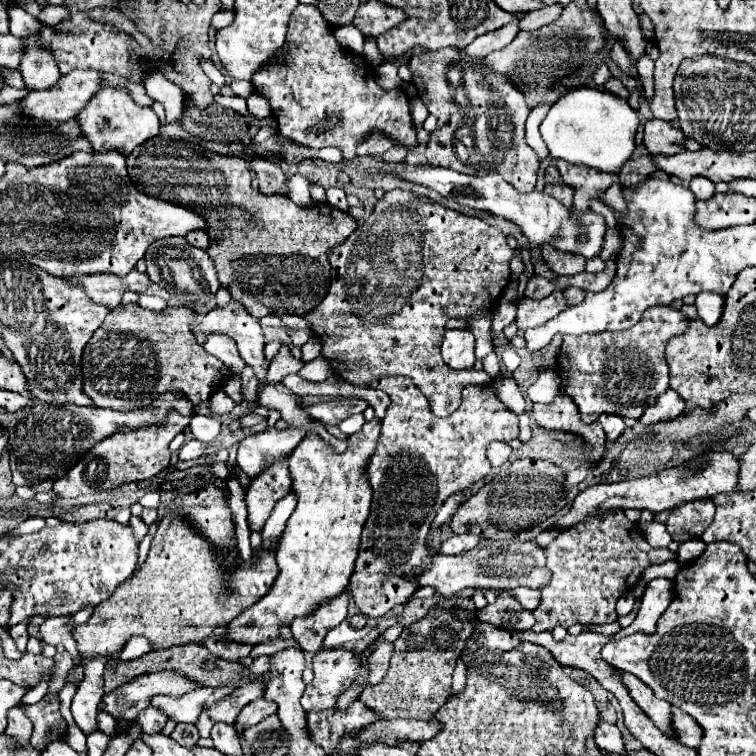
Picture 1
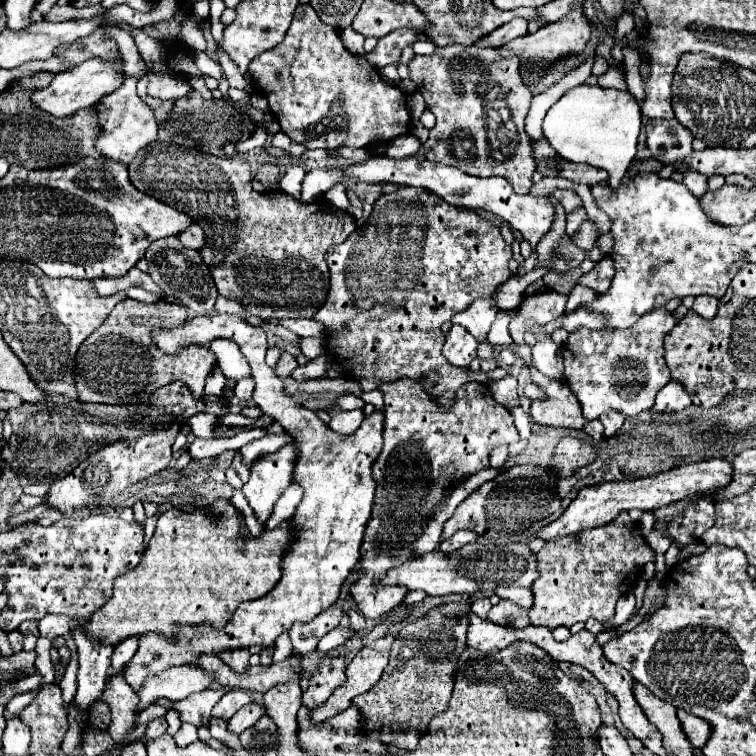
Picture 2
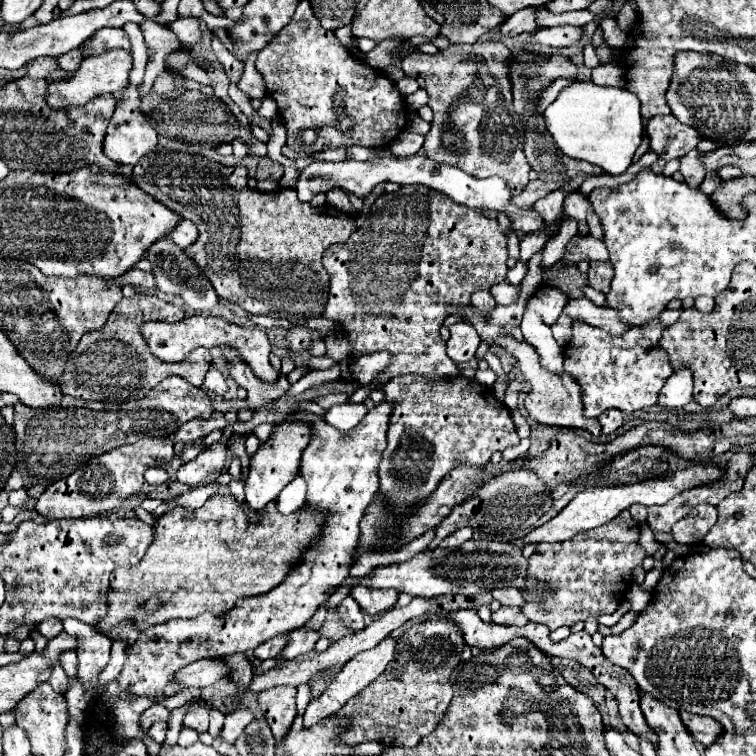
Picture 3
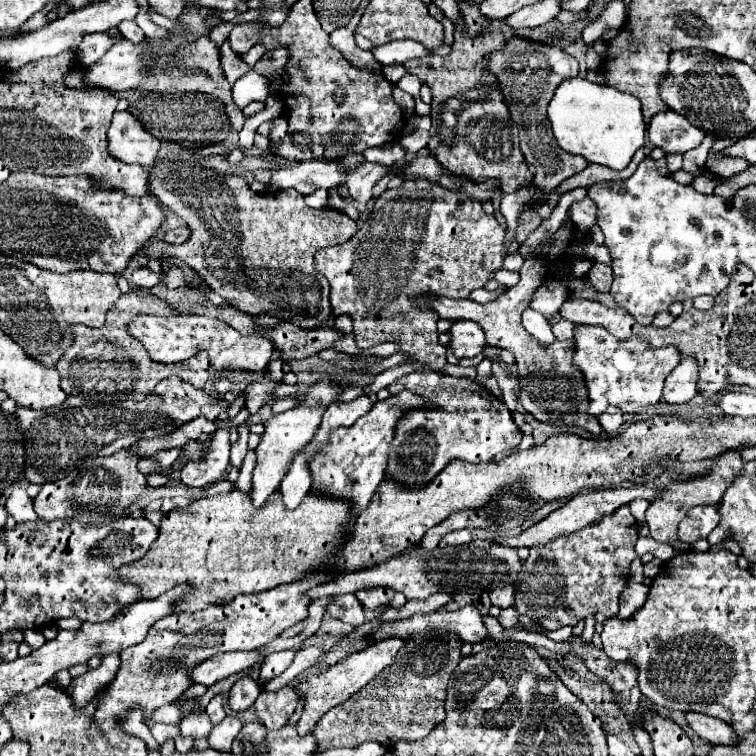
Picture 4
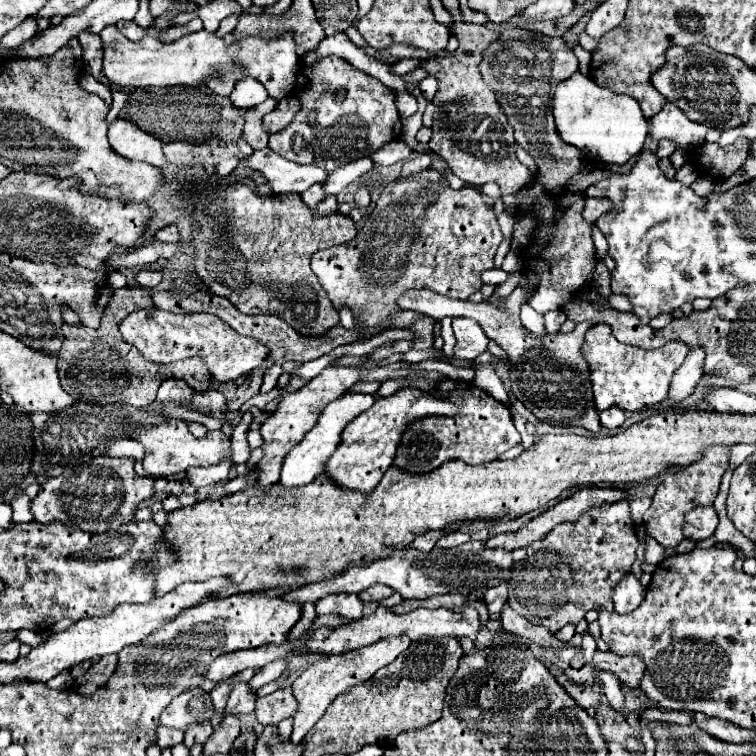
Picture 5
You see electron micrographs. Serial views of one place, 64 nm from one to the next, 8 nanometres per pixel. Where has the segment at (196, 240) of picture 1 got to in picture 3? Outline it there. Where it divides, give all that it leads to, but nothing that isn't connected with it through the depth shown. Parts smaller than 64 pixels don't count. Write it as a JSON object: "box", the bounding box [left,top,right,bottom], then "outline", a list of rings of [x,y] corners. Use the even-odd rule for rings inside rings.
{"box":[168,220,198,248],"outline":[[[182,220],[182,224],[178,224],[168,236],[170,236],[180,248],[186,248],[186,246],[190,246],[190,244],[196,240],[196,234],[198,234],[196,226],[194,226],[190,220]]]}

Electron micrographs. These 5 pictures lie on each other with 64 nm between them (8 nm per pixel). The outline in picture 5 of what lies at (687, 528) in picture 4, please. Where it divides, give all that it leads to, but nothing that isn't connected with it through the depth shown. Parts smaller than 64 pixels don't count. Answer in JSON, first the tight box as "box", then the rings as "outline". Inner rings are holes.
{"box":[684,506,718,540],"outline":[[[700,506],[686,514],[684,536],[690,540],[704,540],[714,534],[718,526],[718,514],[714,506]]]}

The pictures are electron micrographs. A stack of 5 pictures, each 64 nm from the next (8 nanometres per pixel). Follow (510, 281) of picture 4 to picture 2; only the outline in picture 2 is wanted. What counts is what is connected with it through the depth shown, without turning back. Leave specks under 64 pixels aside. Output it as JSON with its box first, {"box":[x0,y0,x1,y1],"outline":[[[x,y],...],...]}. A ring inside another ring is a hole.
{"box":[300,154,554,276],"outline":[[[386,154],[372,156],[364,164],[350,164],[350,166],[334,166],[334,168],[314,168],[306,172],[306,178],[302,182],[302,192],[300,192],[300,202],[308,204],[314,202],[318,194],[328,192],[334,184],[340,182],[350,182],[350,184],[380,184],[380,182],[394,182],[400,186],[418,186],[430,192],[436,192],[442,196],[446,202],[460,206],[460,208],[470,208],[470,210],[486,210],[502,220],[506,220],[514,230],[522,232],[522,236],[532,244],[532,254],[520,265],[519,270],[513,276],[521,276],[534,269],[537,252],[536,246],[540,238],[548,232],[552,218],[554,218],[554,208],[550,204],[550,198],[534,198],[534,196],[518,196],[514,194],[512,186],[504,178],[478,178],[464,174],[456,166],[446,166],[446,164],[432,164],[430,160],[414,154],[410,158],[390,158]]]}

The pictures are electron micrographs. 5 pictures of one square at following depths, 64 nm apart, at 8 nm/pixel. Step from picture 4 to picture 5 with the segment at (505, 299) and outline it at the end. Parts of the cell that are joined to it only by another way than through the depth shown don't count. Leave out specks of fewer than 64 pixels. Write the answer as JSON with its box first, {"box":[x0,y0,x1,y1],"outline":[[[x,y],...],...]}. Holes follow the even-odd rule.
{"box":[398,270,600,432],"outline":[[[532,270],[522,274],[518,288],[508,298],[504,298],[504,308],[508,312],[506,316],[500,314],[490,302],[472,304],[468,300],[440,296],[432,290],[406,290],[398,298],[398,308],[414,310],[414,312],[432,316],[436,320],[442,320],[444,316],[450,316],[450,318],[466,316],[476,320],[480,328],[486,332],[486,336],[494,340],[508,354],[510,392],[516,400],[520,400],[542,422],[548,422],[554,426],[582,426],[590,432],[598,432],[600,418],[596,408],[592,408],[592,382],[588,380],[588,362],[582,356],[584,334],[596,322],[578,322],[576,330],[570,334],[558,332],[558,334],[538,336],[526,330],[518,318],[518,312],[520,312],[520,306],[532,296],[536,282],[538,278],[534,276]]]}

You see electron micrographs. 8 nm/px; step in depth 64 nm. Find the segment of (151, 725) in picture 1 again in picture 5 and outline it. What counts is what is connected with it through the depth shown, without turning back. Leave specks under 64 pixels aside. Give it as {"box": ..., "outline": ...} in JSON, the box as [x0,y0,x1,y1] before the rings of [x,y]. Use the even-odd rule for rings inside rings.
{"box":[158,726,184,750],"outline":[[[166,726],[158,728],[158,746],[160,746],[160,750],[172,748],[172,746],[182,744],[182,742],[184,742],[184,732],[182,730],[166,728]]]}

